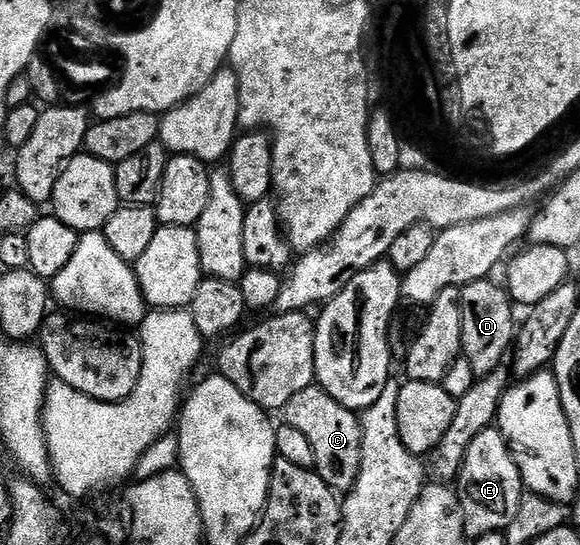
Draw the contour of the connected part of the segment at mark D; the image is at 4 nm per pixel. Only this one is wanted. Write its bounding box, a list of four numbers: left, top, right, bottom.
[461,278,516,379]

